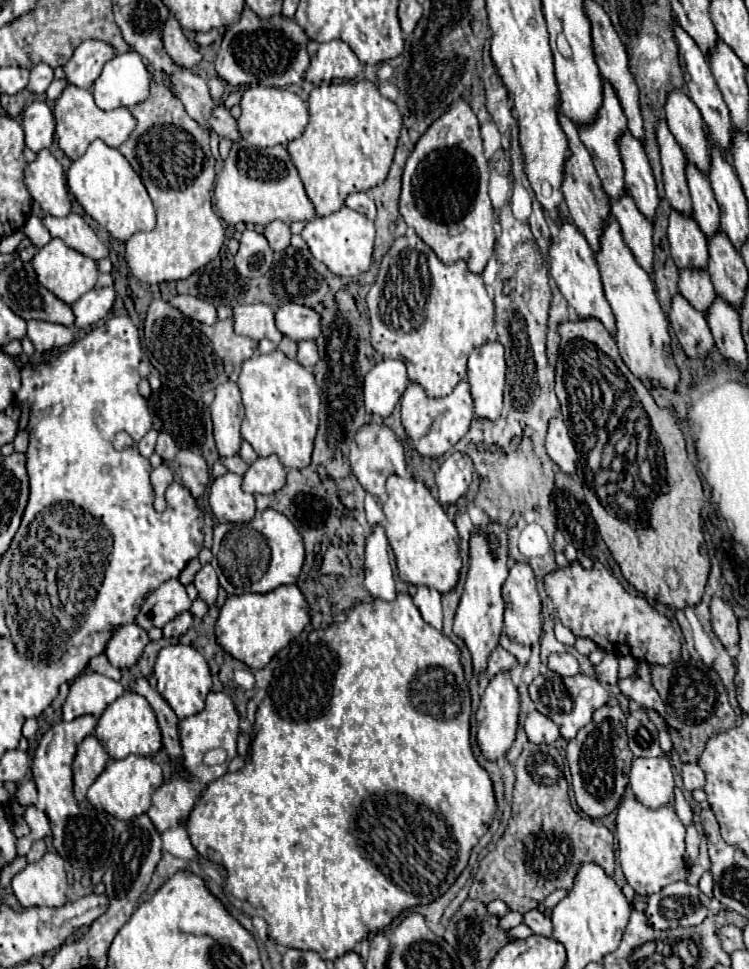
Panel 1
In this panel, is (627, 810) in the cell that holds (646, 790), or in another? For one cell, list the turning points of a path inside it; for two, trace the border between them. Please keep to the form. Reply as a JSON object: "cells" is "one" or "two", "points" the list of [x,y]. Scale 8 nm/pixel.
{"cells":"two","points":[[631,794],[636,796],[636,799],[641,801],[646,807],[651,807],[652,809],[673,804]]}

